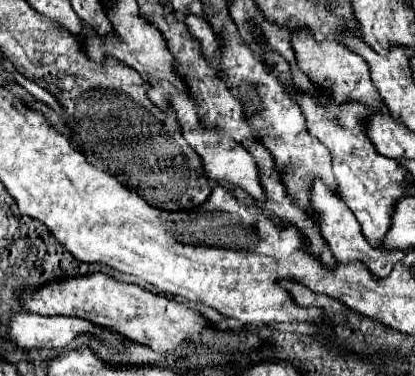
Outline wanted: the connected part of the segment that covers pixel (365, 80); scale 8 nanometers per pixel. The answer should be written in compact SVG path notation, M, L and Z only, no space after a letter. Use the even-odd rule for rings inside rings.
M309 29L291 31L291 45L293 45L295 57L297 57L299 69L311 79L311 83L329 85L333 89L333 99L337 103L359 101L373 111L383 109L383 101L371 83L369 67L359 55L351 53L347 47L343 47L337 41L315 41L315 37L311 37Z

